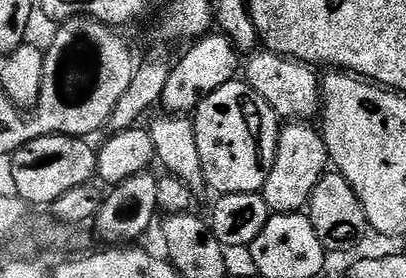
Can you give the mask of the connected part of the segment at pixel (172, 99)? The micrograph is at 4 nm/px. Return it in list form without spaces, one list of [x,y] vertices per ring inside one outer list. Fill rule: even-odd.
[[[207,34],[195,41],[186,53],[171,67],[168,83],[164,86],[164,94],[160,101],[161,107],[170,114],[193,114],[202,105],[208,94],[216,94],[220,86],[235,79],[240,72],[240,53],[225,34]]]

